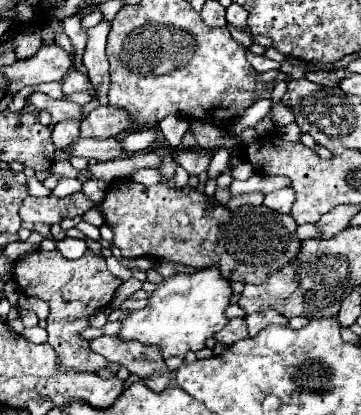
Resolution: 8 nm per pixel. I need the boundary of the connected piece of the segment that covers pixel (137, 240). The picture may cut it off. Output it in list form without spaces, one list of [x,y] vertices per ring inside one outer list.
[[[160,148],[162,156],[162,182],[156,186],[136,184],[132,180],[120,180],[108,192],[102,204],[92,204],[82,192],[66,198],[28,196],[20,206],[20,218],[32,224],[56,224],[64,218],[82,216],[96,206],[104,214],[104,222],[114,230],[114,244],[122,250],[124,258],[150,256],[154,260],[172,260],[192,268],[208,268],[216,264],[224,278],[240,280],[244,284],[262,284],[272,270],[280,270],[288,262],[296,260],[302,242],[296,236],[296,220],[290,214],[280,214],[260,206],[242,206],[240,210],[228,210],[216,198],[198,192],[196,188],[176,188],[172,152]]]

